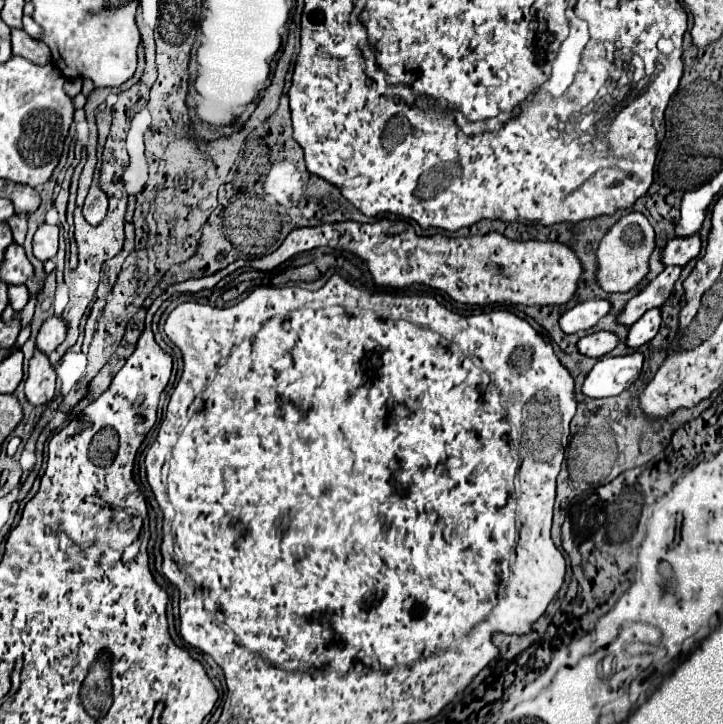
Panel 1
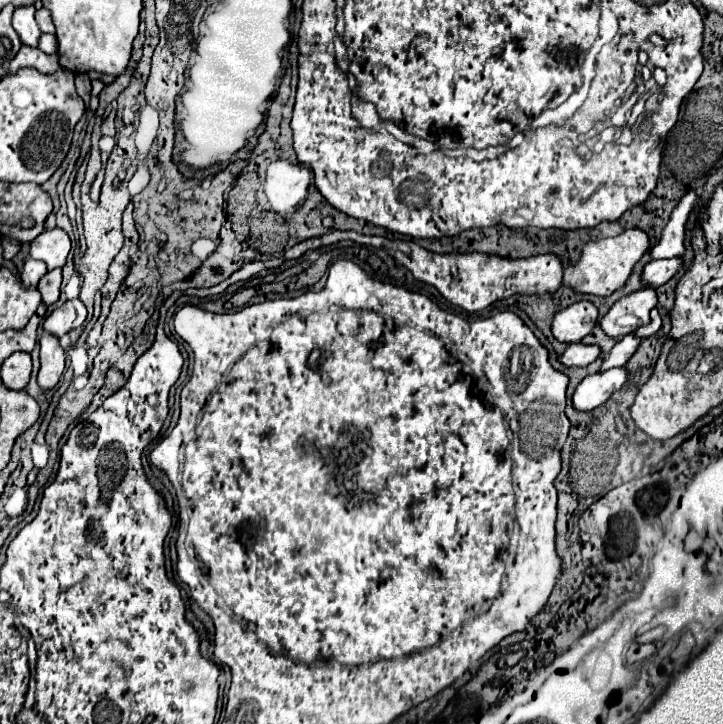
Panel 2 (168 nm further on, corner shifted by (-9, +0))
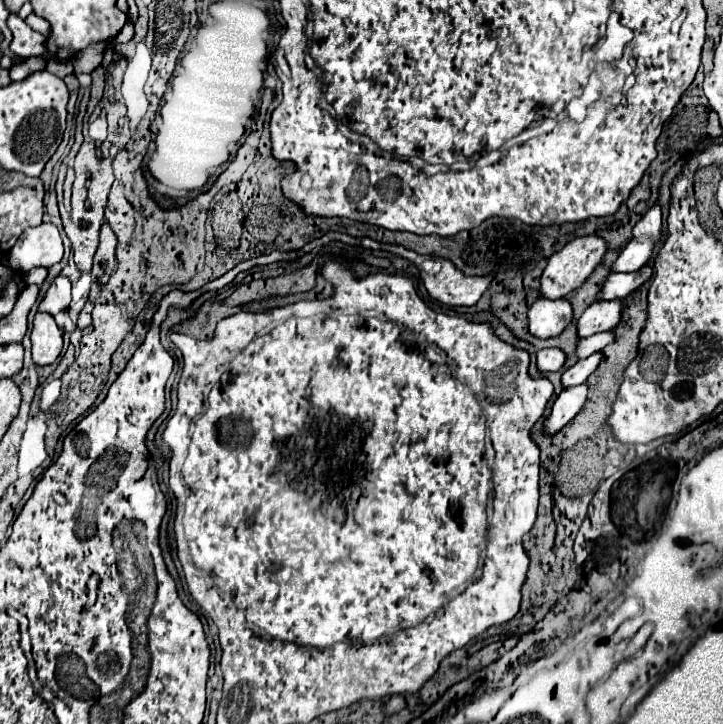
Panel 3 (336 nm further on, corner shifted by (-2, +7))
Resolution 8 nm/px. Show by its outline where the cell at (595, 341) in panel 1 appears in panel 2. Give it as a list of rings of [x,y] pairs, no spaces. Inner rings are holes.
[[[576,342],[576,344],[570,344],[568,350],[560,356],[560,362],[564,366],[588,366],[592,364],[596,358],[600,358],[600,346],[596,344],[582,344],[582,342]]]

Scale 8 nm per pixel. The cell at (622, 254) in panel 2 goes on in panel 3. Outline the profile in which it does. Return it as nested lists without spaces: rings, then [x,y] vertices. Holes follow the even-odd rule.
[[[579,237],[553,253],[541,275],[539,293],[547,299],[561,299],[583,285],[605,257],[607,245],[601,237]]]

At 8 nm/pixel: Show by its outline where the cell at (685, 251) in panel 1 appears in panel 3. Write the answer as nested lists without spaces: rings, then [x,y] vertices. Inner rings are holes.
[[[645,265],[641,271],[633,271],[633,273],[611,273],[605,281],[605,285],[601,287],[601,293],[597,295],[597,301],[605,299],[621,299],[627,297],[629,293],[633,293],[635,289],[641,287],[643,281],[647,281],[651,277],[653,269],[649,265]]]

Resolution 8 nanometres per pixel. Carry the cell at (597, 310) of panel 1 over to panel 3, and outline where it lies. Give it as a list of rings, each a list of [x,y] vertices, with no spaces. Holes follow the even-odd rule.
[[[537,299],[527,311],[527,329],[533,337],[557,337],[571,323],[571,303],[565,299]]]

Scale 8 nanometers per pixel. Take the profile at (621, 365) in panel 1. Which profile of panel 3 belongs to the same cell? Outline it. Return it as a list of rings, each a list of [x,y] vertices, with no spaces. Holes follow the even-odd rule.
[[[585,383],[563,391],[551,409],[551,415],[543,421],[543,433],[549,437],[557,435],[581,411],[581,407],[585,405],[585,399],[587,399]]]

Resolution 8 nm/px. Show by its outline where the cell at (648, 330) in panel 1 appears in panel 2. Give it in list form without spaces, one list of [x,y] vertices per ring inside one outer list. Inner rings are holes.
[[[626,334],[610,352],[610,356],[604,360],[602,368],[600,370],[608,370],[608,368],[614,368],[614,366],[624,366],[630,358],[632,358],[632,352],[636,352],[636,344],[640,344],[640,340],[644,338],[636,338],[632,334]]]

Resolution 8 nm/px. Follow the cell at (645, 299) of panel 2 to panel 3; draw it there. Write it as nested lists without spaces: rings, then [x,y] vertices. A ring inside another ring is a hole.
[[[597,301],[591,303],[585,313],[577,319],[577,335],[579,337],[589,337],[599,331],[607,331],[615,327],[621,319],[621,307],[623,301]]]

